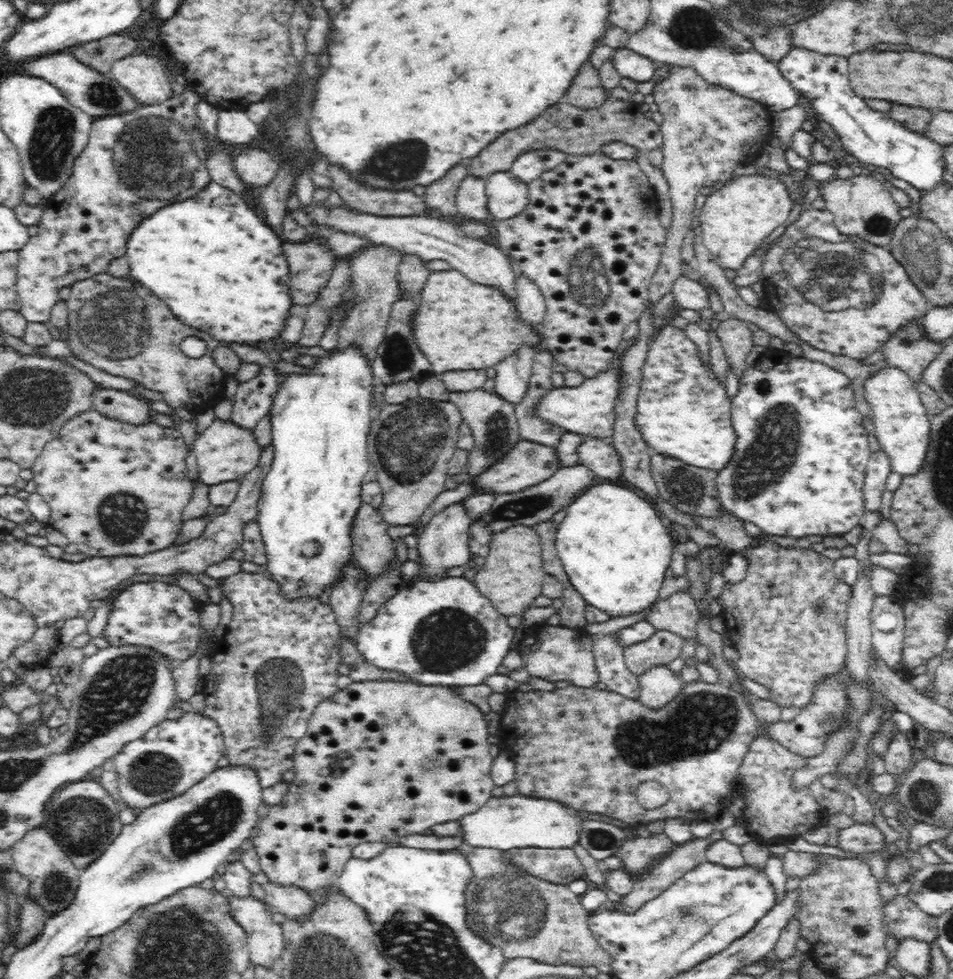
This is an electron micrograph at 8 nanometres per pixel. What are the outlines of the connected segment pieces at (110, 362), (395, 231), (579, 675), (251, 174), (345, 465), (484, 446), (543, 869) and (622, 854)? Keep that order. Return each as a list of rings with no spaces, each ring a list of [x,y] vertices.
[[[100,273],[71,284],[65,329],[72,354],[112,376],[124,376],[154,392],[162,392],[166,404],[174,408],[178,408],[180,402],[188,402],[188,406],[194,408],[206,408],[206,404],[222,398],[222,384],[180,384],[182,366],[192,359],[181,351],[180,338],[198,336],[207,346],[218,347],[220,342],[207,332],[178,322],[162,300],[132,282],[130,276],[122,278]]]
[[[313,202],[312,206],[302,208],[310,216],[312,225],[317,228],[330,226],[336,232],[344,232],[350,236],[358,236],[368,240],[370,244],[386,245],[404,254],[415,254],[424,261],[443,260],[449,262],[451,268],[464,273],[472,282],[494,286],[504,294],[504,298],[517,308],[517,275],[505,254],[493,243],[481,243],[478,240],[468,240],[460,235],[456,227],[449,221],[436,214],[416,214],[413,216],[375,216],[371,213],[362,213],[352,207],[323,206],[320,202]]]
[[[541,625],[532,630],[527,629],[524,637],[518,642],[518,651],[522,657],[523,667],[528,671],[530,677],[542,678],[550,682],[565,680],[571,685],[583,688],[594,688],[599,682],[595,668],[595,659],[593,656],[593,636],[590,636],[583,630],[571,629],[562,625]]]
[[[245,148],[232,160],[236,175],[248,188],[264,188],[277,176],[280,163],[262,148]]]
[[[350,341],[349,344],[341,345],[340,349],[333,350],[330,356],[318,358],[318,362],[312,367],[308,367],[306,374],[289,374],[280,380],[279,386],[272,398],[272,406],[269,409],[269,422],[272,425],[271,447],[274,451],[271,470],[264,477],[261,497],[258,503],[257,523],[260,525],[262,540],[264,541],[267,554],[267,563],[265,568],[267,575],[280,584],[283,592],[288,592],[288,596],[320,596],[329,590],[330,584],[340,578],[340,568],[344,562],[352,559],[350,550],[349,528],[352,526],[352,518],[356,516],[357,508],[360,508],[361,488],[364,482],[364,476],[370,470],[370,460],[368,459],[368,434],[370,434],[370,412],[372,412],[372,382],[377,382],[371,361],[367,358],[366,352],[363,352],[362,344],[359,341]]]
[[[476,389],[468,392],[451,392],[448,399],[459,408],[463,421],[468,424],[476,440],[474,448],[469,451],[467,467],[471,470],[472,477],[485,472],[496,460],[500,460],[500,456],[504,456],[513,445],[522,440],[519,435],[515,405],[504,400],[499,393]]]
[[[513,848],[504,852],[504,858],[508,858],[508,862],[520,866],[526,875],[552,884],[568,885],[572,880],[585,878],[584,867],[576,857],[573,848]]]
[[[626,827],[629,836],[618,849],[617,856],[622,859],[624,870],[636,877],[644,872],[656,858],[670,852],[676,843],[664,833],[651,837],[639,837],[634,827]]]

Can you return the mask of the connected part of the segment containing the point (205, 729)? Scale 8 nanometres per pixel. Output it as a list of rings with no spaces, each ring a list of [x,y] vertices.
[[[184,713],[177,720],[166,720],[164,723],[152,728],[144,738],[125,744],[118,754],[113,756],[114,768],[117,774],[117,789],[122,802],[127,807],[138,811],[148,808],[149,805],[160,801],[169,800],[186,792],[188,788],[198,784],[217,767],[217,762],[225,756],[225,744],[221,736],[220,728],[212,720],[208,720],[202,714]]]

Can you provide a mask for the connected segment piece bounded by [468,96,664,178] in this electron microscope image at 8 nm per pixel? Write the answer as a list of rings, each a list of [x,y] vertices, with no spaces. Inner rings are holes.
[[[608,96],[603,105],[593,109],[580,109],[560,101],[547,108],[542,115],[514,131],[506,131],[494,142],[486,145],[469,162],[469,175],[488,177],[496,172],[511,171],[512,163],[523,152],[552,149],[567,155],[596,153],[602,144],[620,141],[636,147],[640,152],[662,150],[664,139],[661,127],[645,116],[635,102]]]

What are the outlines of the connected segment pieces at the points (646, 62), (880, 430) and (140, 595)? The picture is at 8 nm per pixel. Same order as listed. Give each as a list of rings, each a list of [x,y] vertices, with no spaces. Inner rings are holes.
[[[627,46],[613,53],[610,58],[620,78],[630,78],[636,82],[651,80],[658,68],[658,64],[630,50]]]
[[[885,362],[877,363],[862,384],[864,402],[869,406],[869,419],[874,424],[874,434],[880,450],[888,455],[891,471],[902,476],[920,471],[930,442],[929,414],[921,401],[916,382],[902,368]]]
[[[162,582],[132,583],[113,600],[103,638],[112,646],[146,644],[175,663],[190,659],[199,647],[201,605],[178,585]]]

